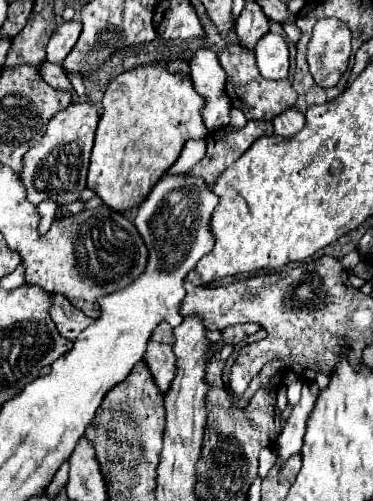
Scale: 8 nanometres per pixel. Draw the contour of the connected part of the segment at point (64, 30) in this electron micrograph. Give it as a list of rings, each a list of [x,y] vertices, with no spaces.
[[[67,21],[55,29],[47,43],[47,61],[61,65],[81,35],[81,21]]]

